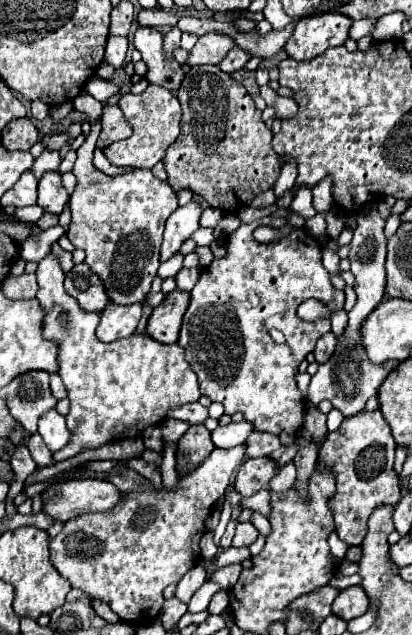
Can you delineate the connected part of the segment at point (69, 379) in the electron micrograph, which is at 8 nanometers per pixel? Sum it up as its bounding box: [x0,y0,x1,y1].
[36,253,200,463]

